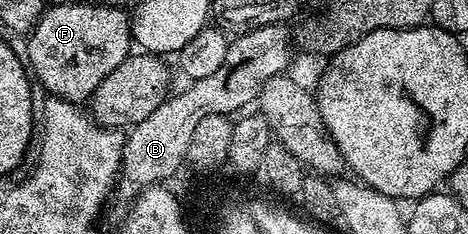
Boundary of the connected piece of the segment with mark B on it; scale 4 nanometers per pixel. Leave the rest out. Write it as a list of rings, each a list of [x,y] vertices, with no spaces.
[[[281,23],[278,25],[263,25],[257,29],[244,29],[241,37],[233,36],[228,42],[226,59],[222,59],[222,67],[218,71],[213,71],[211,75],[206,75],[206,79],[198,79],[191,82],[181,93],[173,92],[171,96],[163,101],[142,123],[131,126],[127,130],[124,138],[124,160],[120,163],[118,174],[118,189],[128,196],[128,199],[135,198],[144,192],[145,189],[167,182],[167,177],[172,177],[183,166],[186,161],[190,135],[194,135],[194,127],[198,127],[198,122],[208,113],[222,113],[225,115],[236,115],[248,104],[255,102],[260,95],[260,89],[270,79],[281,76],[284,69],[292,61],[292,49],[294,50],[294,37],[289,26]]]

